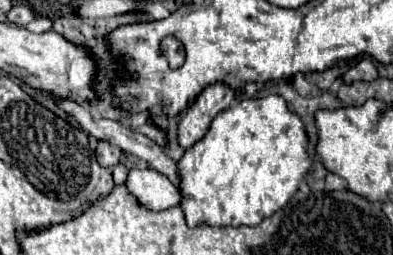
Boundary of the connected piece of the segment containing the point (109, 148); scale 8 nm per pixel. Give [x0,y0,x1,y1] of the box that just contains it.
[96,141,122,167]

